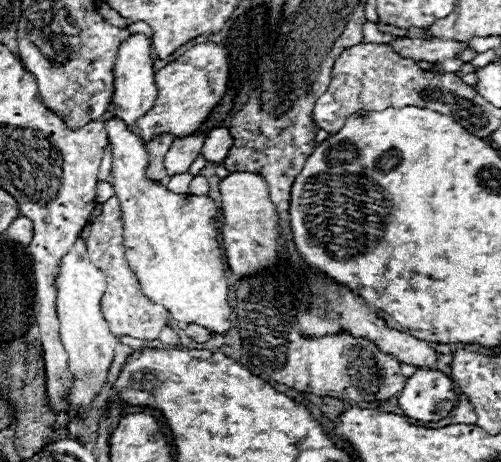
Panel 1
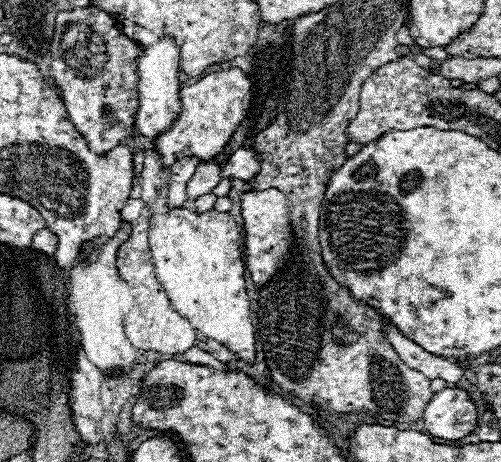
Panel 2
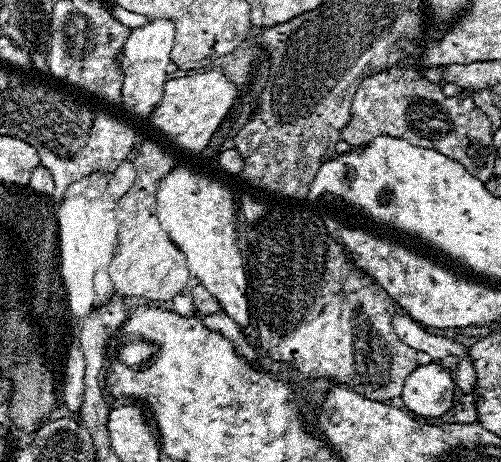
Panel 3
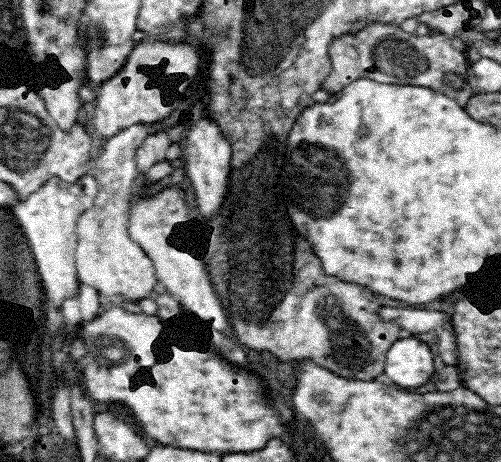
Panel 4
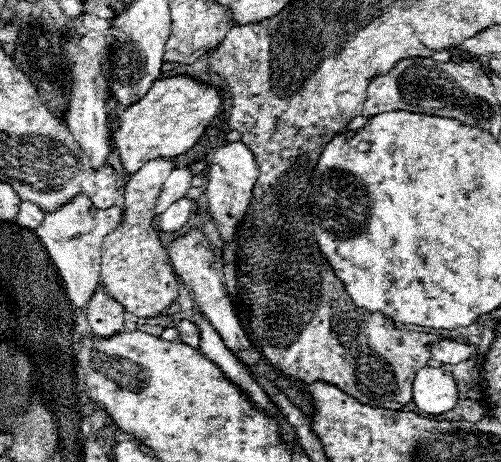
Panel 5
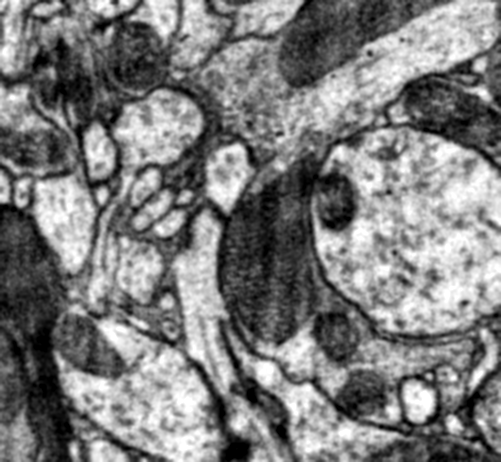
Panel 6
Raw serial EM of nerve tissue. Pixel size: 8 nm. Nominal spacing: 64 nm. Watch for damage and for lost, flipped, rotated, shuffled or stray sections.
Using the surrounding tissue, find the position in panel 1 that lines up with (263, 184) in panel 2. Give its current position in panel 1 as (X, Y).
(236, 165)

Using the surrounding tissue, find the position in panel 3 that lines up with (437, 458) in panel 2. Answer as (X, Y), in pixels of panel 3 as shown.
(413, 437)

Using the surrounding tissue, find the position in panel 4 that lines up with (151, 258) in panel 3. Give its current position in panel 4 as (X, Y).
(119, 269)

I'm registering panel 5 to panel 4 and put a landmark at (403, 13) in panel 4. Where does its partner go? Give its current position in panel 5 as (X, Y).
(432, 42)

